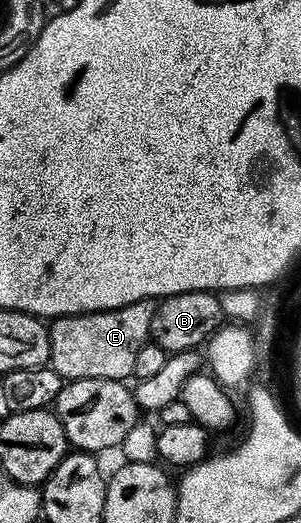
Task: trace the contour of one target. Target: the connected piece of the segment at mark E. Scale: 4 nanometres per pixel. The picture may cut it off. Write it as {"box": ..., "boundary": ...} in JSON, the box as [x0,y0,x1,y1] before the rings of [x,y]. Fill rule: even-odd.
{"box":[48,300,157,381],"boundary":[[[140,300],[139,302],[131,302],[122,308],[115,310],[103,310],[102,312],[84,312],[83,314],[75,314],[74,316],[58,316],[48,325],[49,341],[51,342],[51,350],[49,351],[49,364],[61,375],[62,381],[71,381],[85,378],[105,378],[115,379],[119,381],[128,381],[133,376],[135,370],[135,354],[139,354],[139,346],[150,343],[151,322],[155,318],[155,310],[157,309],[157,300]]]}

